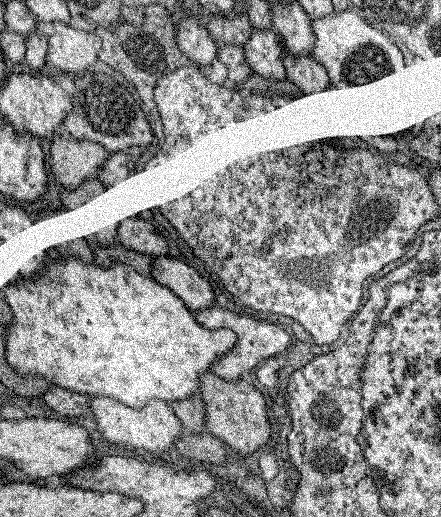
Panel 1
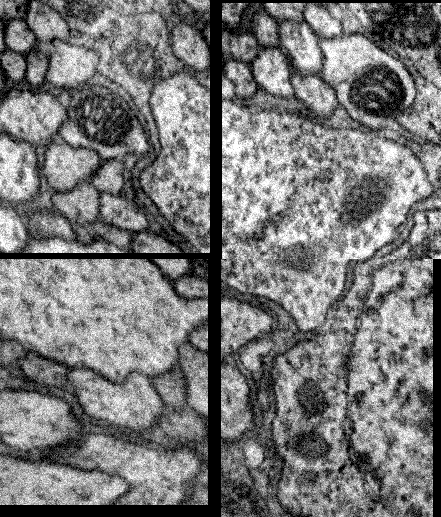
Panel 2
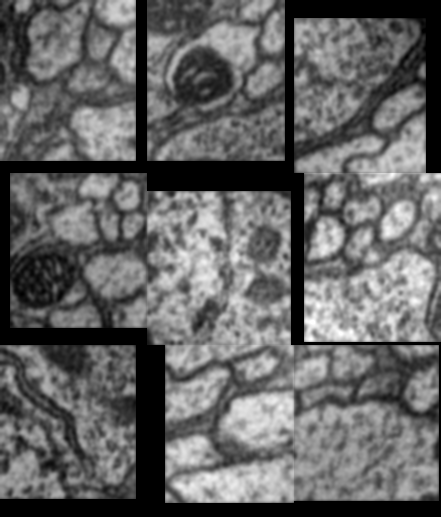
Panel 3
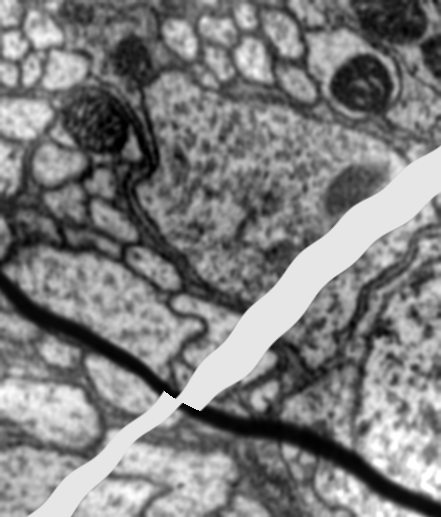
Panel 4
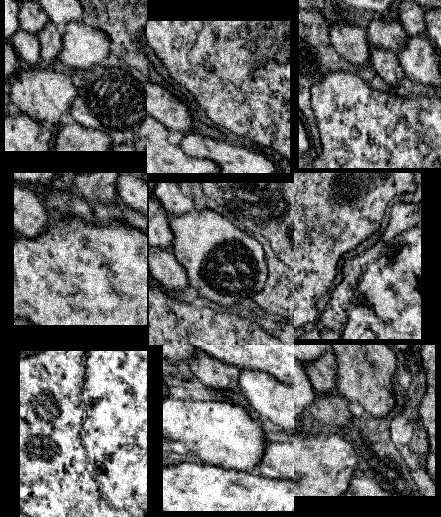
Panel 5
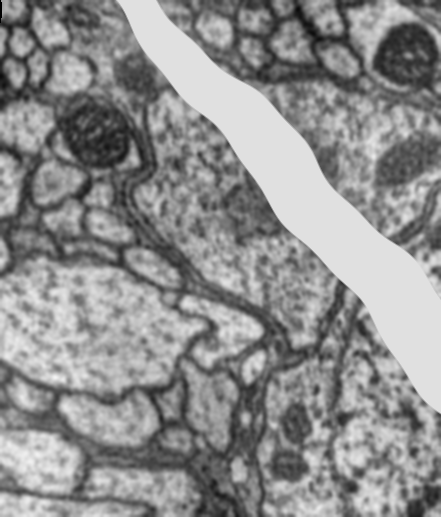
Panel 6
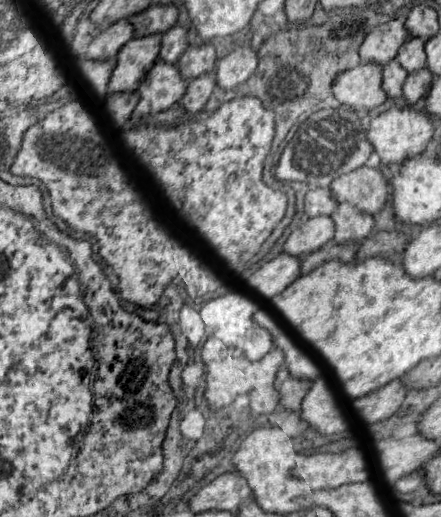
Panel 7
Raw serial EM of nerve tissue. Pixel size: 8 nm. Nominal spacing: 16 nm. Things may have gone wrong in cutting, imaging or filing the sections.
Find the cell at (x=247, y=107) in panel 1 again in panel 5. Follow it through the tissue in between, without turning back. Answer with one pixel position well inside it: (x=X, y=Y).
(x=384, y=158)

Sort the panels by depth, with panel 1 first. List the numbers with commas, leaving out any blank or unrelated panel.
1, 2, 3, 4, 5, 6, 7

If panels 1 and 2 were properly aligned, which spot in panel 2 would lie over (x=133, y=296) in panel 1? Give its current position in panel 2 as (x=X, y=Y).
(x=111, y=265)

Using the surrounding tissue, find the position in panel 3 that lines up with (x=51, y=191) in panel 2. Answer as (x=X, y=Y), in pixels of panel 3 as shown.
(x=376, y=352)

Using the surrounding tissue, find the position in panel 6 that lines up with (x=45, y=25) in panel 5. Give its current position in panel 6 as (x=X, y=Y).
(x=34, y=51)

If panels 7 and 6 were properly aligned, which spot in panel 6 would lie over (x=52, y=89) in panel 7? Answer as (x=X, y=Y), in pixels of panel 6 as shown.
(x=440, y=92)

